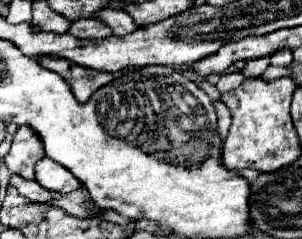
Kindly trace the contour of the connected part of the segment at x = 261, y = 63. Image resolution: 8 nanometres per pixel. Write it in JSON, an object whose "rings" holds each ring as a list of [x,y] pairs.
{"rings":[[[268,55],[266,57],[260,57],[260,59],[250,59],[250,61],[246,61],[246,67],[242,69],[242,73],[246,77],[260,77],[268,65],[270,65]]]}

